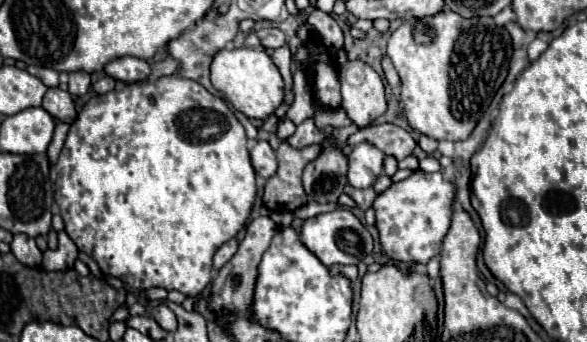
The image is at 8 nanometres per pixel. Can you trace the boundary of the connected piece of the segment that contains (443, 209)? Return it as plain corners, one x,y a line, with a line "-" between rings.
413,172
407,180
391,184
383,194
375,198
377,230
383,252
393,262
417,262
427,264
429,258
439,256
443,238
451,224
455,200
455,184
443,178
443,172

